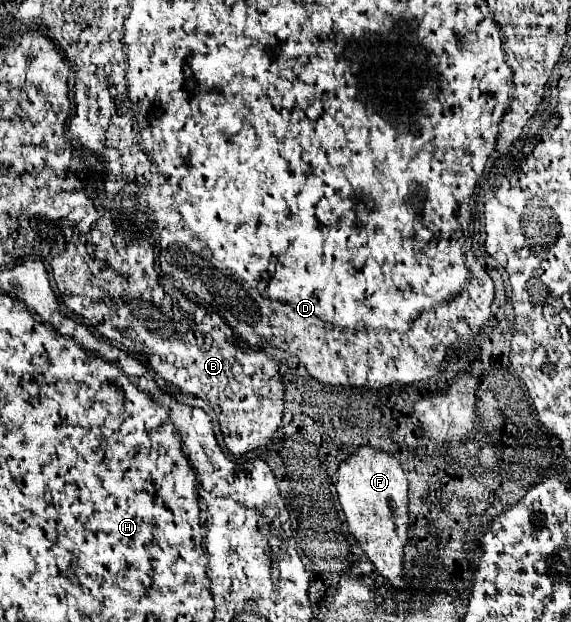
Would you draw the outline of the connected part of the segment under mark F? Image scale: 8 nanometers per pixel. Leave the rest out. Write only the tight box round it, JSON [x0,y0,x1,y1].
[337,447,409,589]

